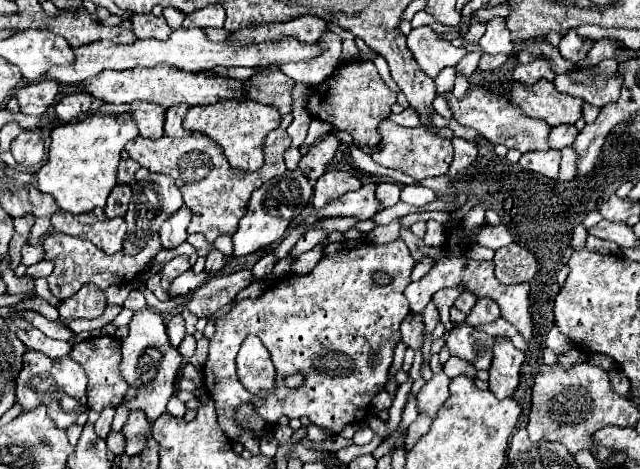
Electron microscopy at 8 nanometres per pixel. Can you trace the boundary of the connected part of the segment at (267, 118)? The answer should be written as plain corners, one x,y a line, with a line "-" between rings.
220,100
216,104
206,104
206,106
192,106
188,108
184,116
184,128
186,130
196,130
212,140
216,140
232,168
242,168
248,172
260,170
264,164
264,140
266,134
274,128
280,126
280,112
272,104
260,104
256,100

